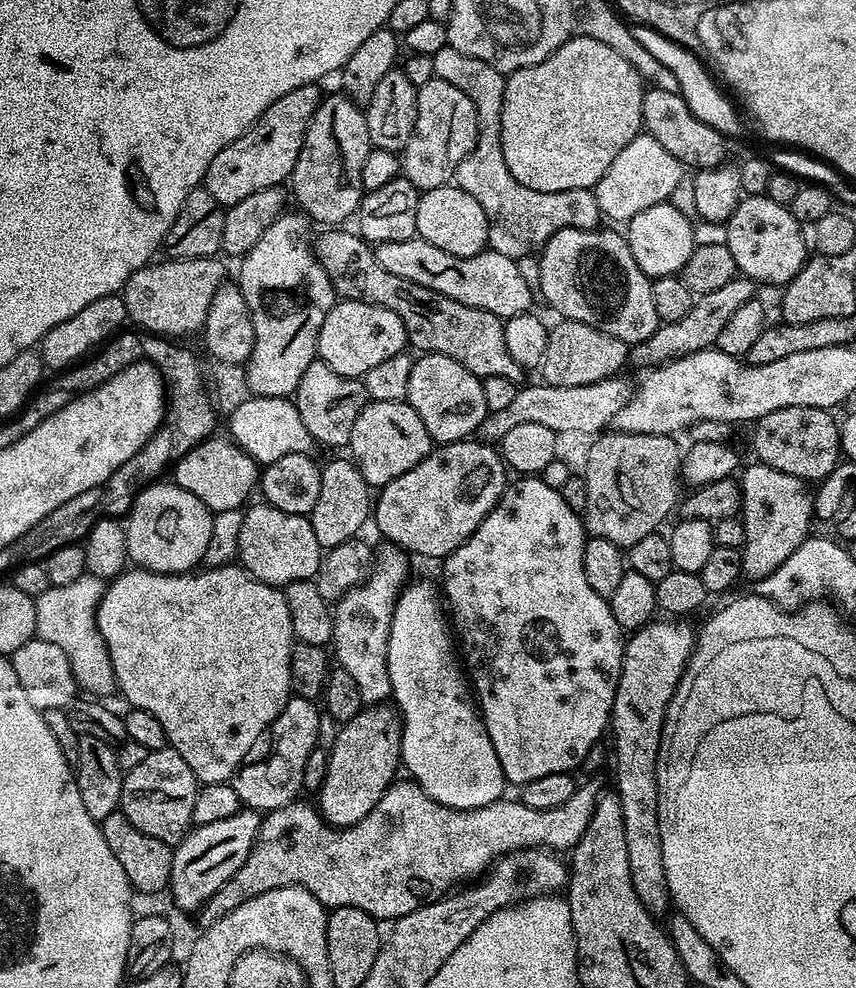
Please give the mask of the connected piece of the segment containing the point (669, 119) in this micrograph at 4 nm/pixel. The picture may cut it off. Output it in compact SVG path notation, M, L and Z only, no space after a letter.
M649 87L644 94L642 114L644 115L643 131L655 138L661 146L666 146L666 150L670 150L670 154L674 154L674 158L678 158L681 165L688 167L689 164L692 170L703 170L719 168L725 163L726 137L718 130L706 126L706 122L694 118L690 106L686 106L679 92Z

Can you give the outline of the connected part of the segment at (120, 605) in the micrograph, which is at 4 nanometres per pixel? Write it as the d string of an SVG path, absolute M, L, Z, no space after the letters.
M235 563L221 568L205 567L203 571L197 571L195 574L165 574L150 572L147 568L133 567L131 570L121 572L105 587L104 597L100 599L100 605L96 608L96 625L108 647L119 695L124 695L132 708L145 708L147 712L154 714L154 718L158 718L158 722L162 722L162 730L166 730L168 739L167 747L182 754L186 766L194 770L197 781L201 785L231 781L241 764L248 759L249 752L255 748L274 722L274 718L278 718L278 714L293 695L290 658L294 647L290 609L286 607L286 598L279 587L255 580L244 567L237 566Z

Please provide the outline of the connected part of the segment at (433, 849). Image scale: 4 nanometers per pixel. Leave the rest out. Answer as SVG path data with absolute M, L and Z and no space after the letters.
M415 782L400 783L391 784L382 794L378 806L374 806L362 822L349 828L334 828L324 823L324 817L313 805L311 808L301 802L293 802L267 813L261 819L256 841L246 862L242 862L235 874L199 909L201 925L207 926L218 922L218 918L226 918L230 910L242 906L242 902L250 902L250 898L258 898L258 894L266 894L266 890L293 886L314 894L325 909L354 906L378 922L395 922L399 916L444 899L461 882L472 882L483 877L496 861L520 848L550 848L557 854L567 853L576 847L582 834L586 834L596 801L602 795L602 788L598 785L581 783L570 802L545 812L521 804L516 798L501 798L490 806L474 810L458 810L432 800Z

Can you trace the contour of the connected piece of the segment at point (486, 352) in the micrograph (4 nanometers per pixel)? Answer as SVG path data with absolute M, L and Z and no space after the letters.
M344 230L321 231L324 233L314 240L316 257L320 259L340 300L377 304L386 310L394 310L394 314L402 318L408 344L416 347L417 353L446 354L446 358L462 362L466 370L481 378L501 376L523 381L525 369L520 368L518 362L510 358L510 350L506 350L504 321L500 317L462 302L454 302L454 298L446 298L446 294L438 294L426 286L418 286L418 282L406 282L406 278L397 278L390 274L390 270L382 270L373 245L355 231L340 231Z

